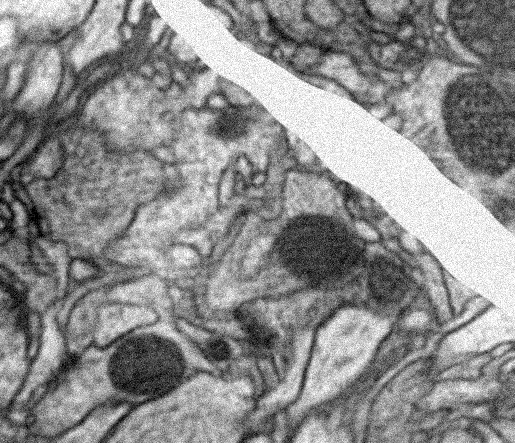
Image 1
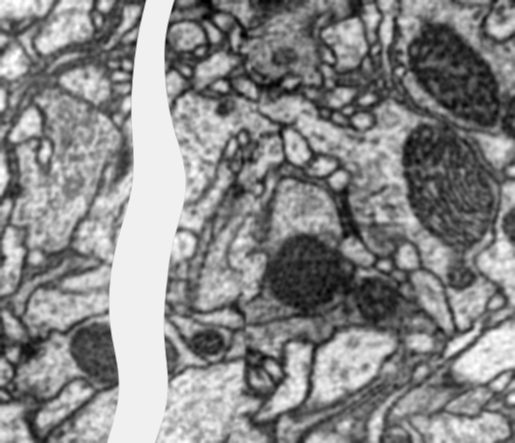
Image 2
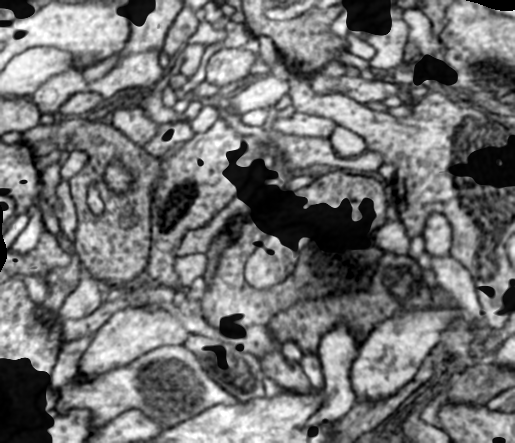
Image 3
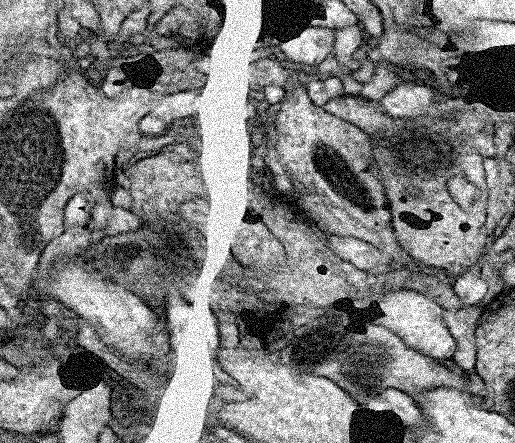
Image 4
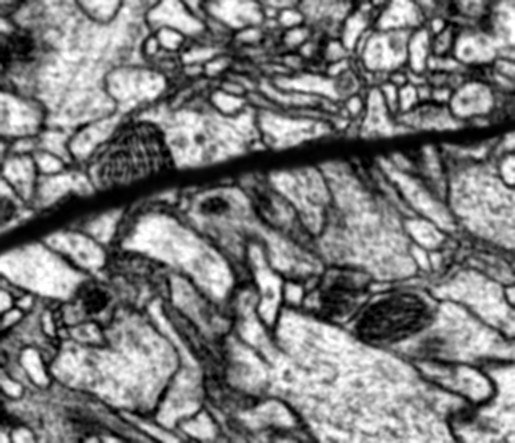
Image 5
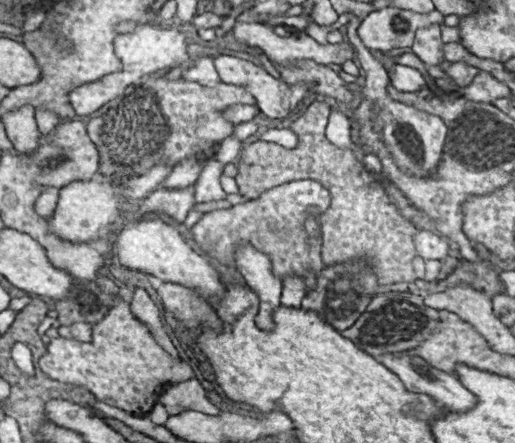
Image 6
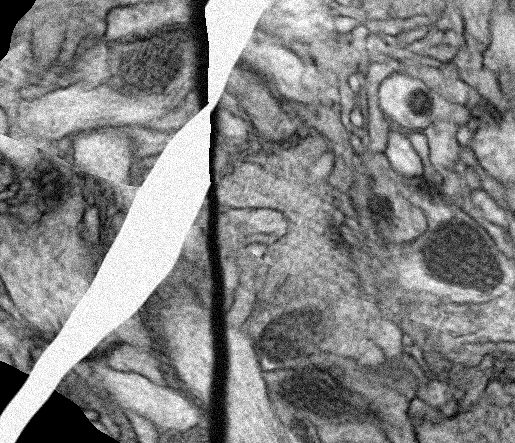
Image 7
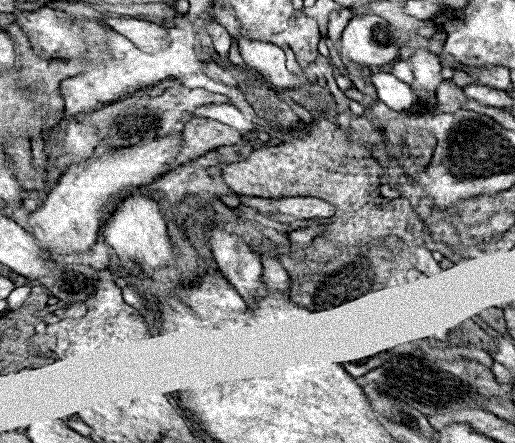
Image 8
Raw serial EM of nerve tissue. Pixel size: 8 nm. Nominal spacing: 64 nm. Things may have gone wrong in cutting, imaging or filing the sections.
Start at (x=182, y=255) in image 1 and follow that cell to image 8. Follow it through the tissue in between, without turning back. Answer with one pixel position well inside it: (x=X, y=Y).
(x=427, y=266)

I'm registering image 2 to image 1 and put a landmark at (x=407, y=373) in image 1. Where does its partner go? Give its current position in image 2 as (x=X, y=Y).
(x=412, y=398)

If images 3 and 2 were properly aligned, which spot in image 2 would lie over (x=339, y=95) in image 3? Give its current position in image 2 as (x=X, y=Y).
(x=295, y=101)

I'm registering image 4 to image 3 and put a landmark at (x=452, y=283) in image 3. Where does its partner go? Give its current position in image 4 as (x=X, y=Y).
(x=62, y=257)

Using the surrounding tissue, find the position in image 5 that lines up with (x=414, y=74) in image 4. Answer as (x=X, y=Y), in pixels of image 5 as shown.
(x=472, y=69)

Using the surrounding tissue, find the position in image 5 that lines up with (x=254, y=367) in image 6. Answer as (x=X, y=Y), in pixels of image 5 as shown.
(x=254, y=361)

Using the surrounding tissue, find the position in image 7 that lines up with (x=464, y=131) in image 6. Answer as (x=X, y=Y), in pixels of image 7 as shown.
(x=446, y=239)

